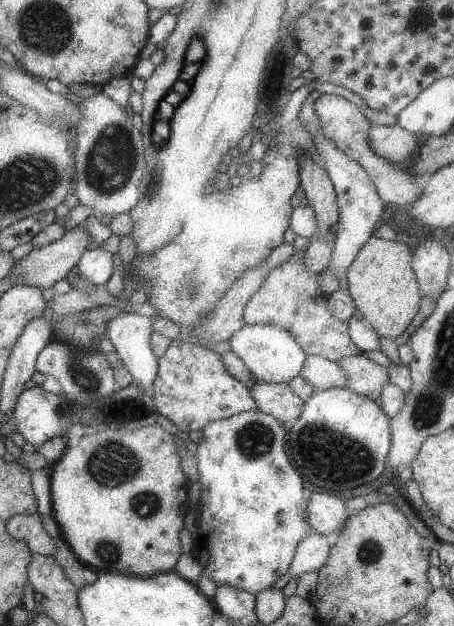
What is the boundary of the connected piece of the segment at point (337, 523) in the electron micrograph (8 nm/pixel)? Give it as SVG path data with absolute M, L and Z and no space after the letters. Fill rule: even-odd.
M318 492L311 494L308 506L311 530L323 535L337 536L352 514L338 494Z

